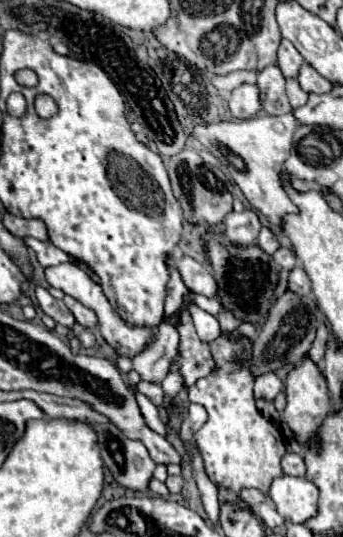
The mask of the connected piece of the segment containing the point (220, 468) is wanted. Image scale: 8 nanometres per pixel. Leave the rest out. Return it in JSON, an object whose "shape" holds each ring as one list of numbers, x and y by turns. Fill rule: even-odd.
{"shape":[[217,337,209,347,219,369,189,387,189,401,203,405,209,413,207,423,195,433,195,445,205,461,205,471,215,485,221,483,221,487,229,487,233,493,243,487,255,487,267,495,269,483,277,475,283,475,279,463,285,455,285,441,279,427,263,419,255,407,249,361,243,359,241,367,233,361,235,355,247,357,251,353,251,341,241,339,233,343,229,337]]}

